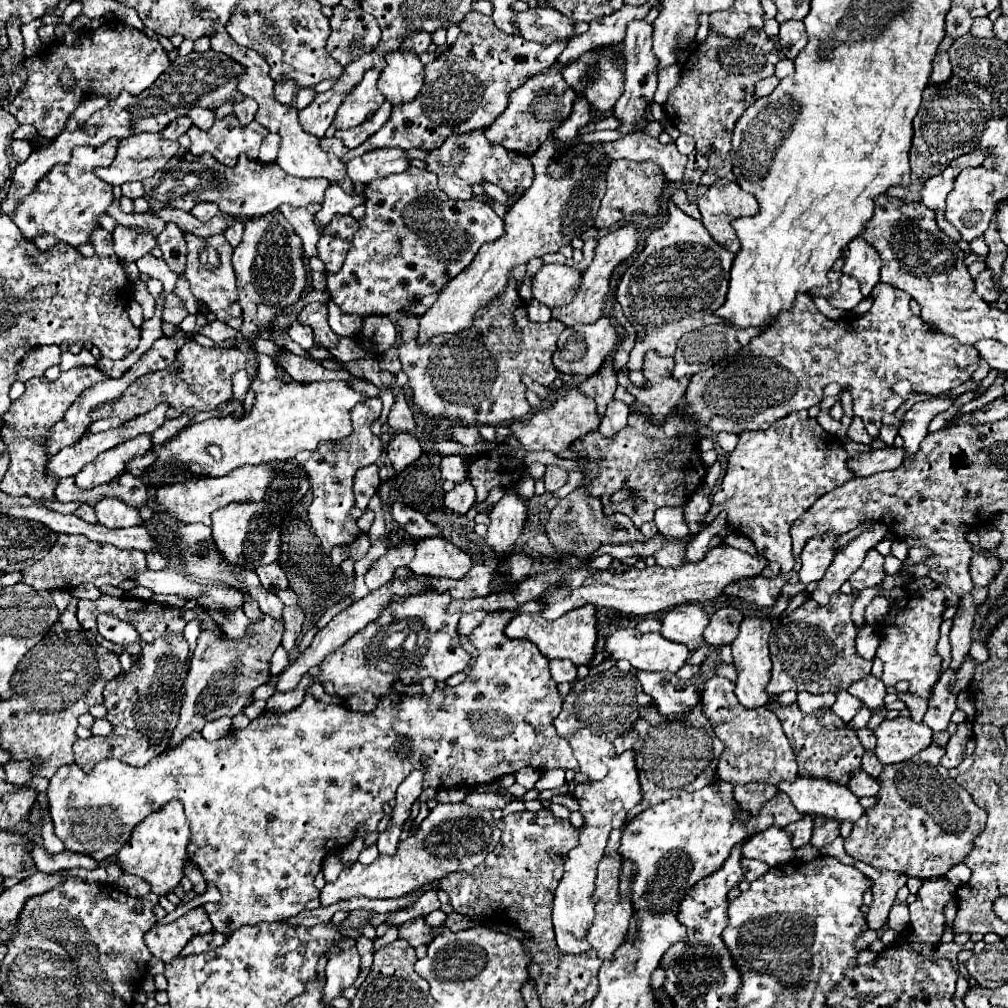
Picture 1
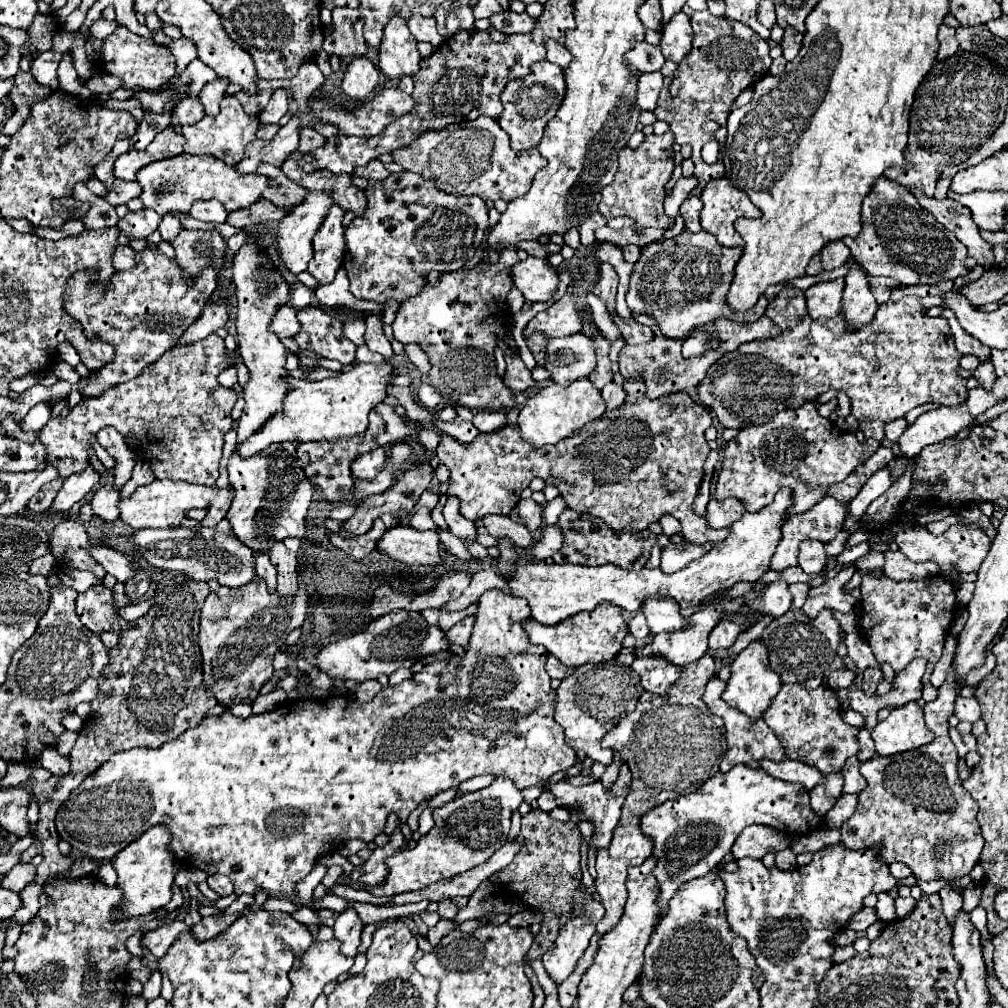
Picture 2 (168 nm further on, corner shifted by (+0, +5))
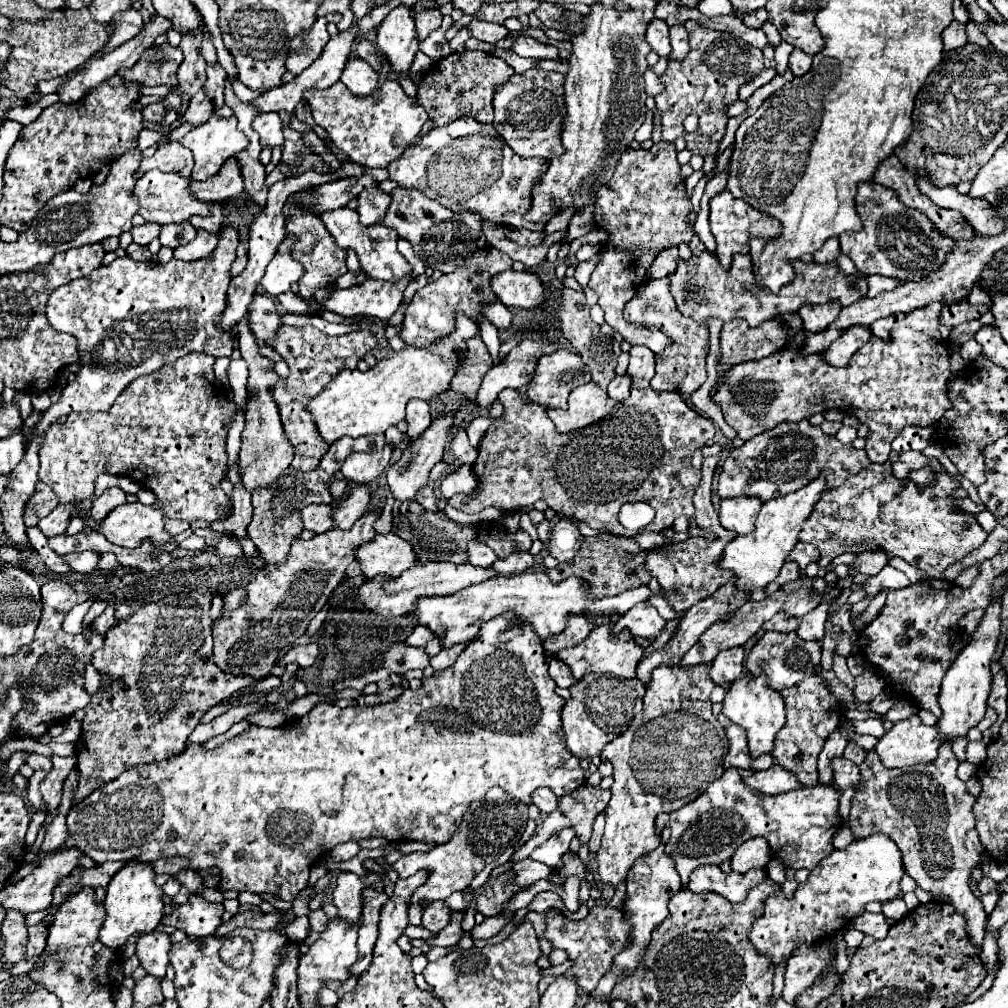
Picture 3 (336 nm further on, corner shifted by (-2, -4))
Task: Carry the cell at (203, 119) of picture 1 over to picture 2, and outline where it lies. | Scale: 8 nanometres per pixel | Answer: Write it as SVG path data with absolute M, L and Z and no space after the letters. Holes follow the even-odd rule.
M217 77L215 81L207 83L203 87L203 91L199 93L199 99L205 107L205 113L211 115L211 113L219 113L219 101L225 97L225 89L229 85L229 79L223 79L223 77Z

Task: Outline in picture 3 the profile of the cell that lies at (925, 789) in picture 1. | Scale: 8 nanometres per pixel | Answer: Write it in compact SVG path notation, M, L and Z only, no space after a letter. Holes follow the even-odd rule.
M947 740L941 742L937 760L903 770L885 768L877 754L867 754L865 762L859 766L861 782L855 788L847 824L855 840L863 840L877 832L889 836L903 854L905 874L929 894L947 896L953 908L965 916L969 942L981 948L987 914L981 900L971 892L969 878L971 870L981 864L983 846L975 830L975 798L969 794L965 782L957 778L957 766L959 760Z

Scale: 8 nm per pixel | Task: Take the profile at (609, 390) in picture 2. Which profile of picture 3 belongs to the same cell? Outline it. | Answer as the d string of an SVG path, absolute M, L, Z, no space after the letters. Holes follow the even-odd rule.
M625 374L625 376L615 376L615 380L607 386L607 394L611 400L625 400L629 396L629 386L631 386L631 378Z

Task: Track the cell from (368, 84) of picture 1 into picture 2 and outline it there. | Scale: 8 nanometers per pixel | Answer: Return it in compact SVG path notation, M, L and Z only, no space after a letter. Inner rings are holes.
M353 57L347 63L345 77L343 77L343 91L355 99L365 101L371 97L371 91L379 83L379 71L367 57Z

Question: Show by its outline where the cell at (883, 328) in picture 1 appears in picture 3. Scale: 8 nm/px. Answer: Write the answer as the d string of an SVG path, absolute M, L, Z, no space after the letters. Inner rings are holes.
M931 302L929 306L915 308L905 314L905 318L899 322L899 328L895 326L891 336L887 340L873 336L863 348L859 348L851 362L845 368L833 368L823 354L813 356L801 356L797 352L797 344L805 338L805 332L793 332L789 336L789 344L775 352L773 356L765 360L751 360L745 364L737 364L729 368L719 384L717 392L711 396L711 400L721 408L725 422L737 432L739 438L751 440L753 436L781 424L781 422L801 422L803 418L811 418L813 414L825 412L825 410L841 410L845 414L855 416L859 422L869 426L867 434L867 446L865 452L871 462L887 462L891 452L893 438L907 426L929 426L937 422L947 410L949 410L949 396L947 396L947 380L951 378L951 344L949 340L941 338L939 334L939 316L941 316L941 302Z

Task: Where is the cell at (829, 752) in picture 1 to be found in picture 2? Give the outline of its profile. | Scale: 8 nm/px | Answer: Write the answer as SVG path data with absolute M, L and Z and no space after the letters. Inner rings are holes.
M803 683L783 685L779 695L775 697L775 703L771 703L763 719L779 737L785 749L785 757L801 761L805 765L813 765L821 773L839 771L847 757L859 753L859 743L855 737L859 729L843 723L839 699L831 687L807 689ZM829 747L833 747L835 751L829 753Z

